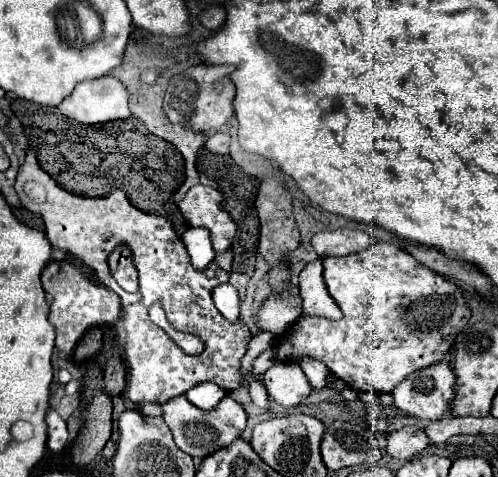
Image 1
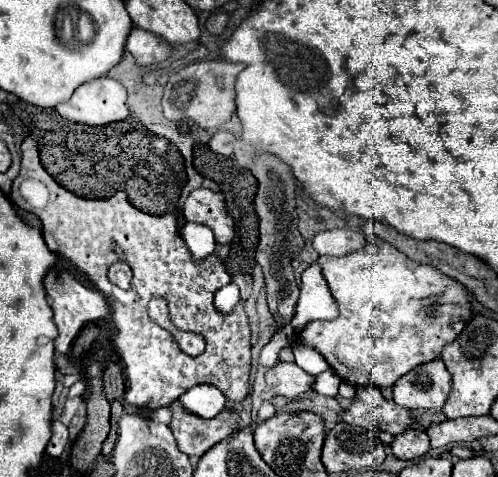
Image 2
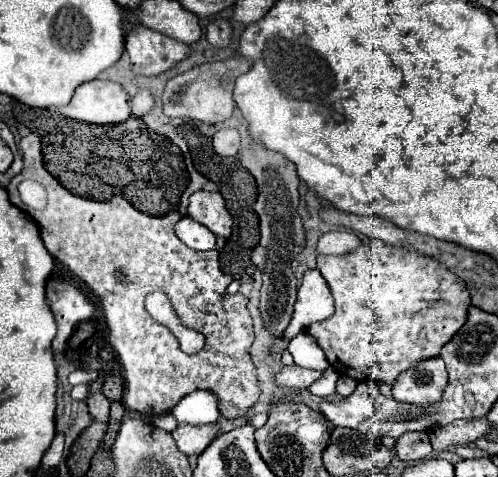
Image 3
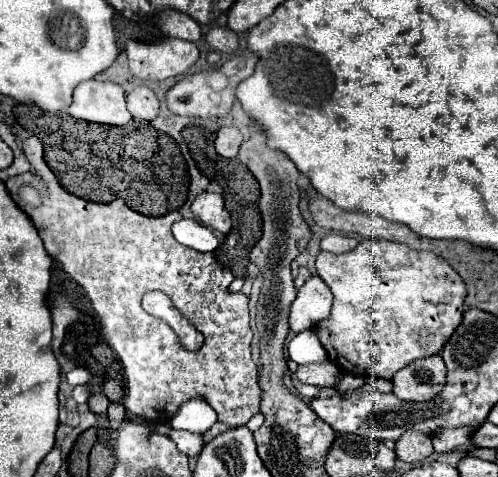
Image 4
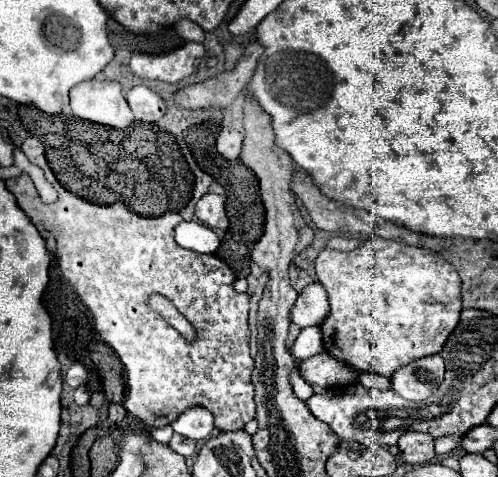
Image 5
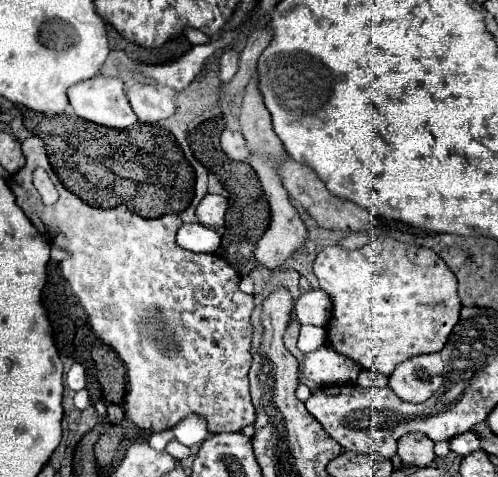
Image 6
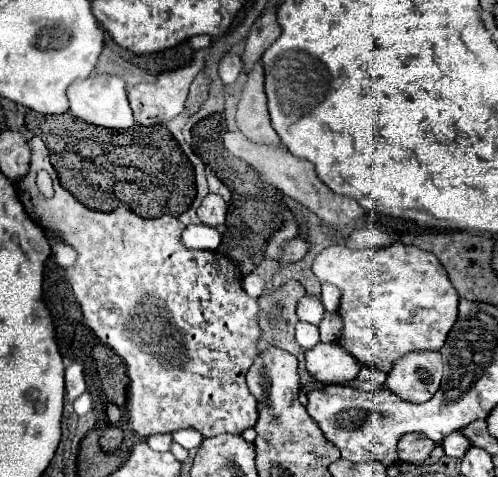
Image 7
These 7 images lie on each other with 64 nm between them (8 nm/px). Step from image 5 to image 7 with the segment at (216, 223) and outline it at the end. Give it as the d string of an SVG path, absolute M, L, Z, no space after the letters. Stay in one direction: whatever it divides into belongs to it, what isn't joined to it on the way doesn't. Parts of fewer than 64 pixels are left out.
M208 194L200 208L198 208L198 218L206 226L220 226L226 220L226 202L218 194Z

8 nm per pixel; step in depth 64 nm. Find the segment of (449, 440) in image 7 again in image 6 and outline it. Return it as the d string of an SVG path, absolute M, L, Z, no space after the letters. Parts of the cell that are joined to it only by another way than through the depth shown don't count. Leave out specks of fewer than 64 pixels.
M464 432L464 434L458 434L450 440L450 452L458 454L458 456L466 456L478 448L480 448L480 440L474 432Z

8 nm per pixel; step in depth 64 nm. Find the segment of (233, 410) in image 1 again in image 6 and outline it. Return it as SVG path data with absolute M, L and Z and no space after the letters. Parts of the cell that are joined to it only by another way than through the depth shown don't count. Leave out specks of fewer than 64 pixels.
M170 440L168 446L166 446L166 452L172 454L176 460L184 460L190 456L190 448L184 448L178 440Z

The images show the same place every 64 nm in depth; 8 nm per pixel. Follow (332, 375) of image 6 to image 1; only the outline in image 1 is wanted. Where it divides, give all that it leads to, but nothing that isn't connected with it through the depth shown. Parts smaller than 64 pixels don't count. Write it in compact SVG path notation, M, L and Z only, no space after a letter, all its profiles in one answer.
M276 362L262 376L262 382L268 390L268 396L282 406L300 404L312 392L308 378L296 362Z

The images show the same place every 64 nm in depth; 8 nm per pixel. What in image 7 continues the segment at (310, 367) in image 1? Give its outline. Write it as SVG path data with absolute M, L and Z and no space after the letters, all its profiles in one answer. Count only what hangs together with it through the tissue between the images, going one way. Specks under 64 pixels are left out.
M296 322L296 342L302 348L310 350L318 344L318 340L320 340L318 338L318 326L312 326L308 322Z

